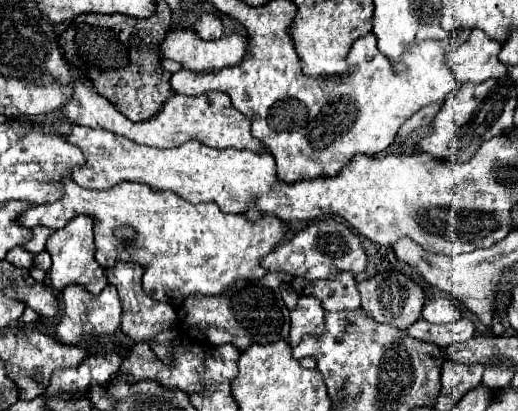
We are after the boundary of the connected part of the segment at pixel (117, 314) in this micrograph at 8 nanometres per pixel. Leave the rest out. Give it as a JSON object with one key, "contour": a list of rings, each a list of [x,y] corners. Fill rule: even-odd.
{"contour":[[[106,285],[98,297],[90,295],[88,291],[82,291],[82,287],[66,287],[66,291],[62,293],[62,311],[54,325],[54,335],[56,341],[64,345],[94,343],[102,337],[112,337],[120,329],[120,319],[122,319],[122,307],[114,285]]]}

